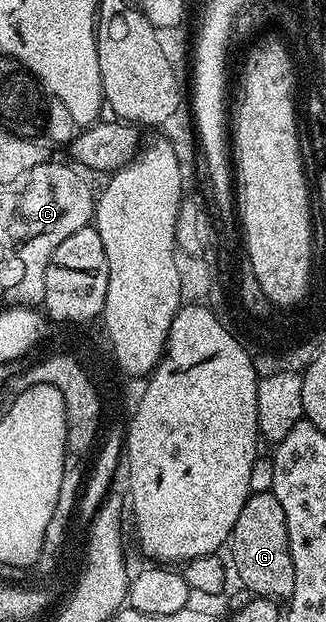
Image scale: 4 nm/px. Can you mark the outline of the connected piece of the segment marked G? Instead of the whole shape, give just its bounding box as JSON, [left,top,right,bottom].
[229,492,296,600]

